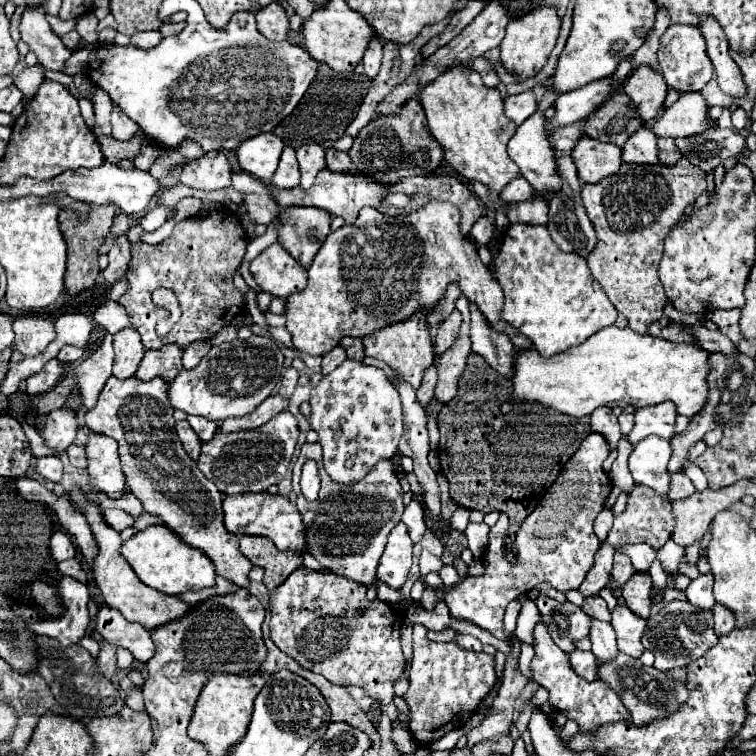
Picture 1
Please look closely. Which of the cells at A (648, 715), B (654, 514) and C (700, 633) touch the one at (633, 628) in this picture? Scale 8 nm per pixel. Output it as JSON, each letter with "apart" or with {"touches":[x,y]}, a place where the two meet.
{"A":{"touches":[628,655]},"B":"apart","C":{"touches":[643,634]}}

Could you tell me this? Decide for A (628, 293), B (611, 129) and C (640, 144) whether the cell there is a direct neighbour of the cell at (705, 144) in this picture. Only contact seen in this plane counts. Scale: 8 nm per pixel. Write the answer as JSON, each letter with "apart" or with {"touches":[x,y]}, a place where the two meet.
{"A":{"touches":[693,164]},"B":"apart","C":"apart"}

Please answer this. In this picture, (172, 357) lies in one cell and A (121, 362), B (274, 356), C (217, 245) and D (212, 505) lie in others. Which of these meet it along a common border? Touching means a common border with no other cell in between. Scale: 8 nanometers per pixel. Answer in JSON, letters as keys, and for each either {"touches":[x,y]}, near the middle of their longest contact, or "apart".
{"A":{"touches":[139,363]},"B":{"touches":[176,375]},"C":{"touches":[165,345]},"D":{"touches":[152,379]}}

